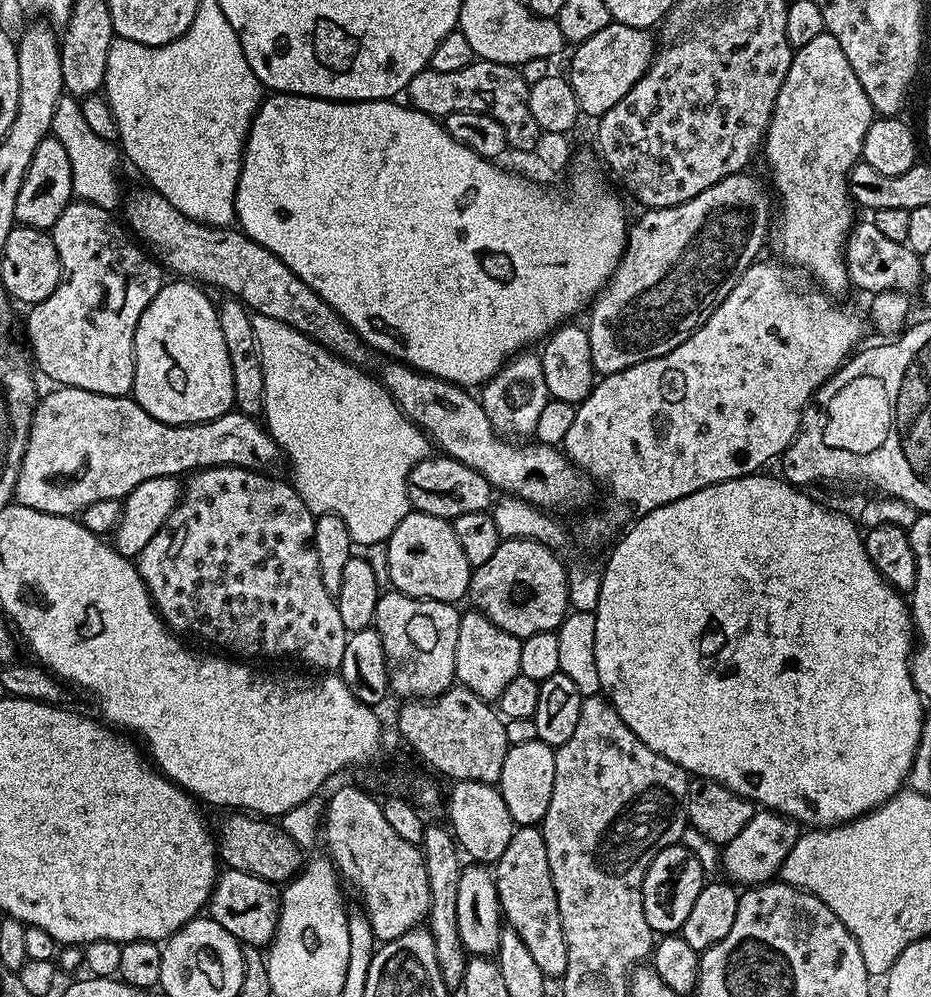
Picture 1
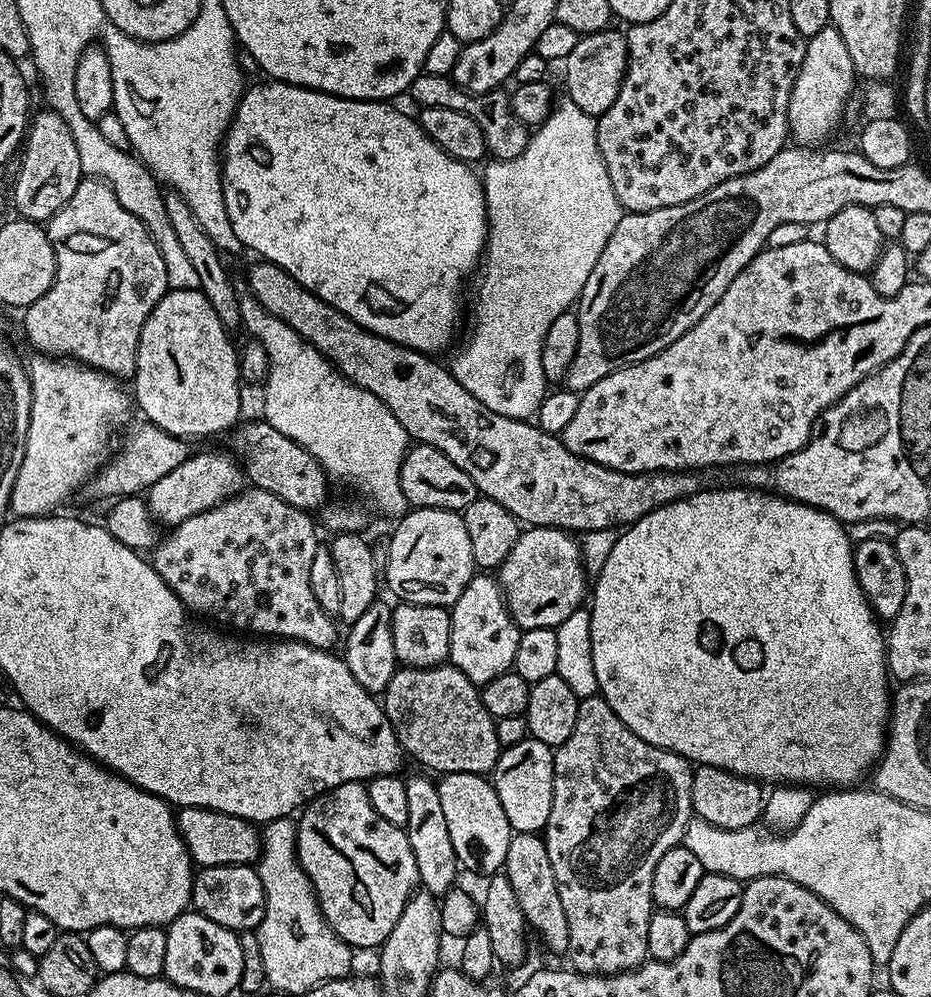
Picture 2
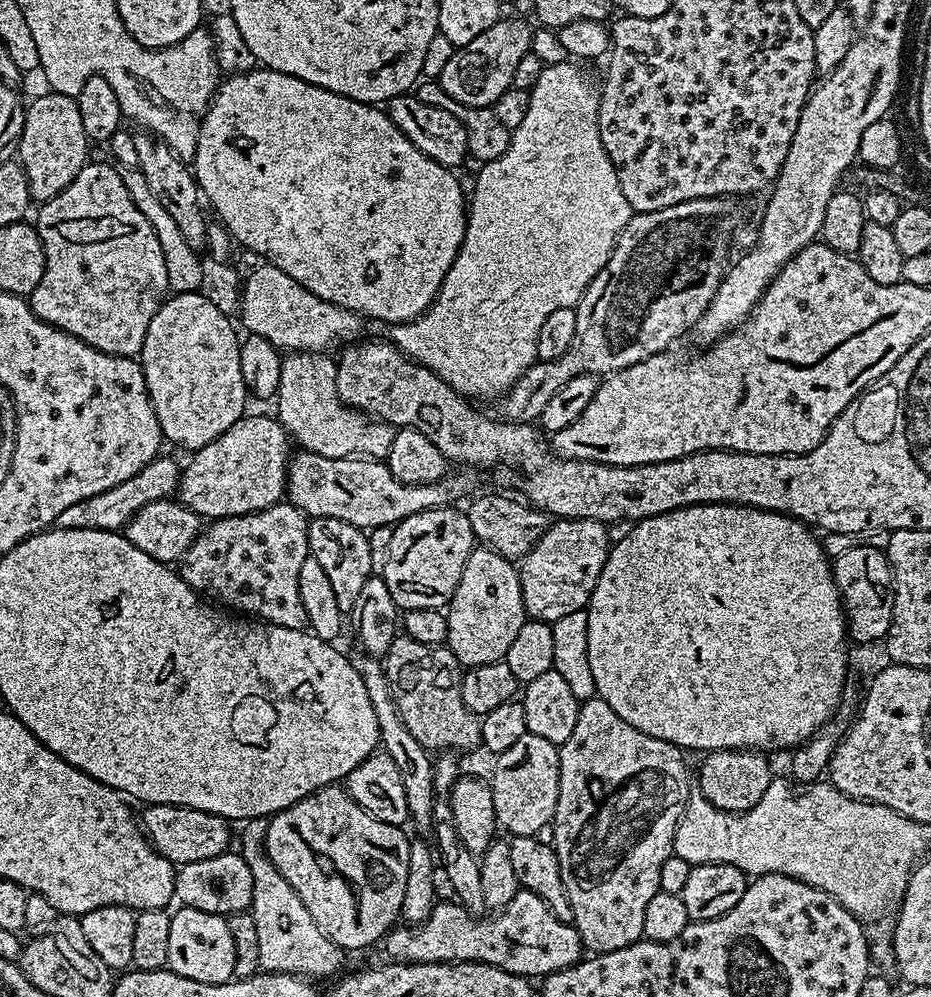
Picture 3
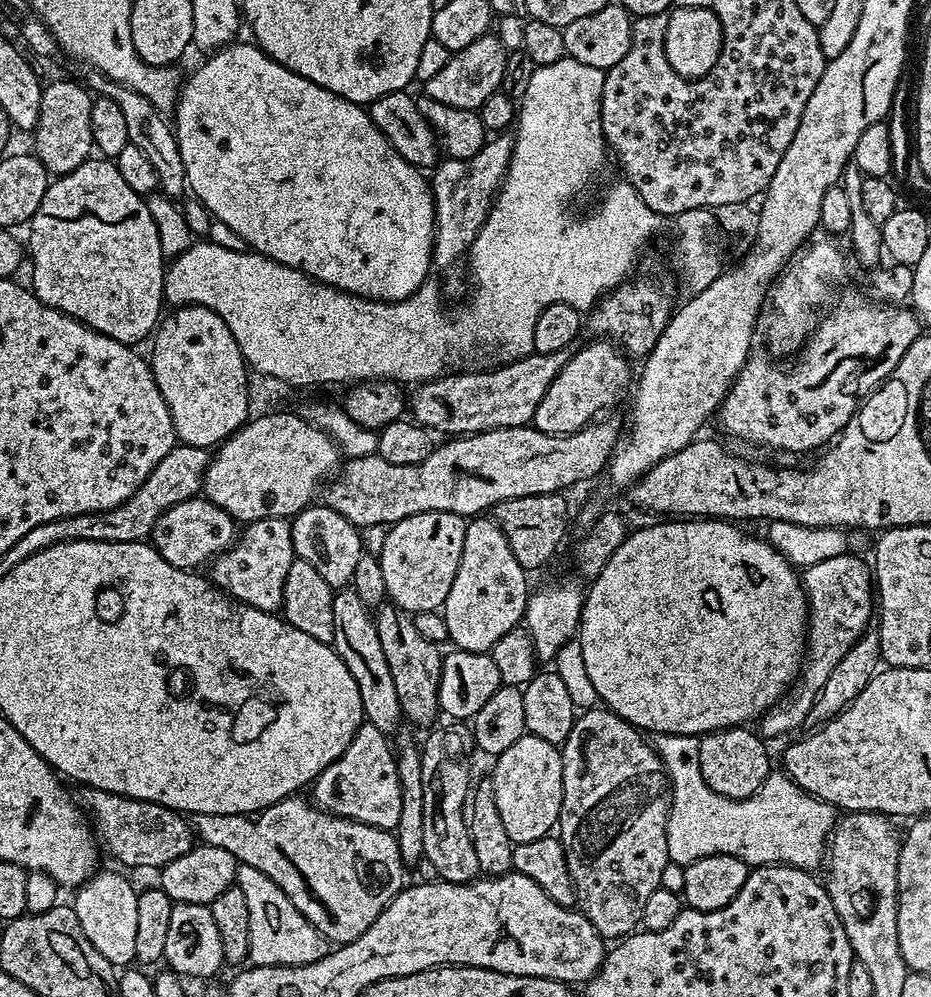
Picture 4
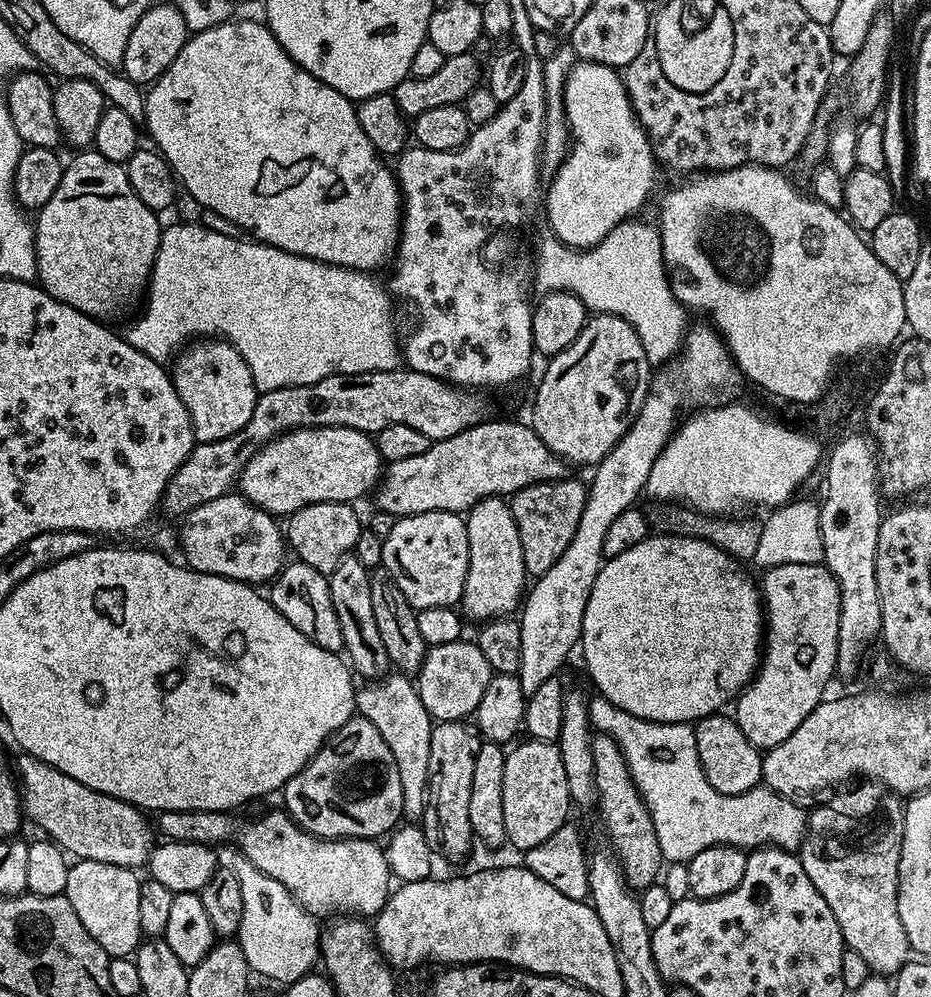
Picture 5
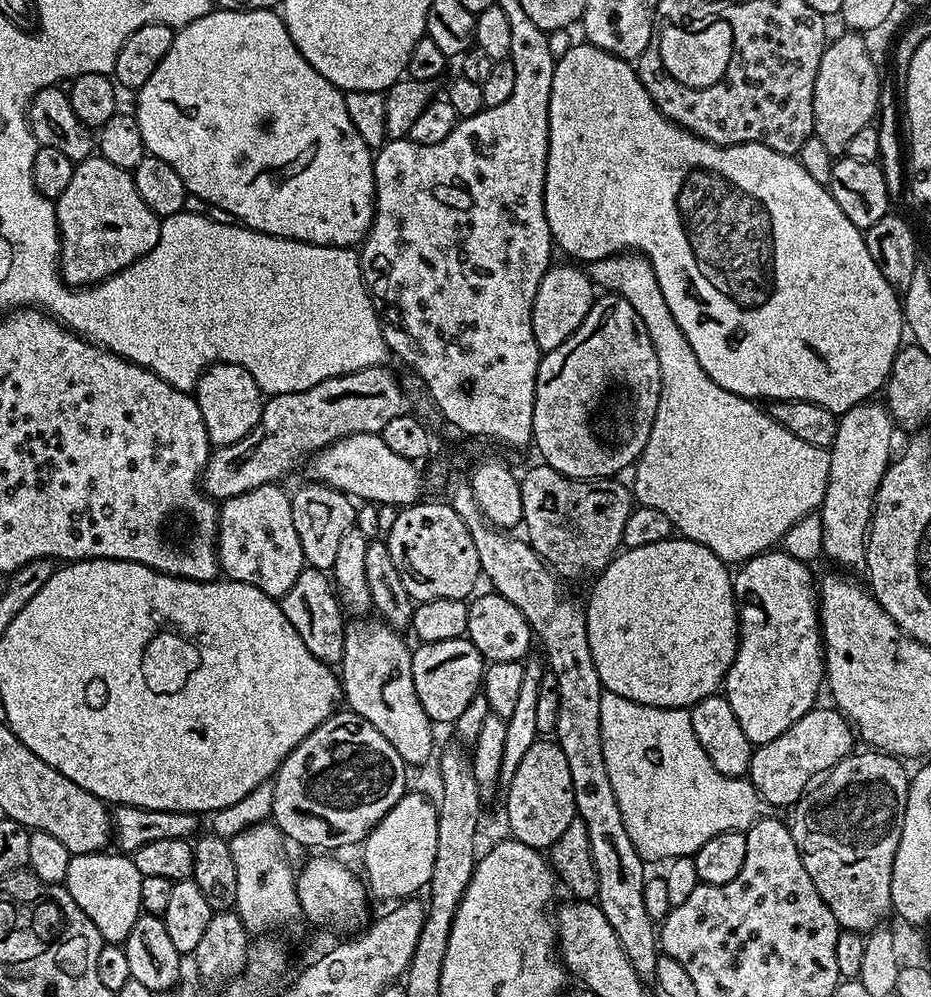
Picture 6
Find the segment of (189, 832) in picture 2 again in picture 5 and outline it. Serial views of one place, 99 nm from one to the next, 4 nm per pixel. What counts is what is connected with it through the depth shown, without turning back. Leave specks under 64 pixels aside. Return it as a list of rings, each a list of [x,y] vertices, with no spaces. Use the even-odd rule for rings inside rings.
[[[27,754],[17,755],[14,772],[22,801],[22,812],[41,828],[47,839],[63,848],[69,857],[90,862],[110,862],[140,870],[145,867],[154,847],[154,828],[141,809],[125,800],[90,790],[82,782],[74,782],[70,774],[62,774],[54,766]]]

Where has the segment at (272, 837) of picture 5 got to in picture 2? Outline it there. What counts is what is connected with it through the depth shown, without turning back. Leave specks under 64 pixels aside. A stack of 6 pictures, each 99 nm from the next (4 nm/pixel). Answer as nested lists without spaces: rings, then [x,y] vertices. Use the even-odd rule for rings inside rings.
[[[351,780],[316,797],[299,813],[296,826],[296,857],[302,870],[310,878],[312,889],[320,901],[326,922],[347,942],[353,950],[359,948],[379,949],[386,942],[394,922],[402,918],[402,910],[420,879],[414,862],[414,850],[410,850],[408,833],[394,822],[386,822],[370,802],[367,787],[359,780]]]

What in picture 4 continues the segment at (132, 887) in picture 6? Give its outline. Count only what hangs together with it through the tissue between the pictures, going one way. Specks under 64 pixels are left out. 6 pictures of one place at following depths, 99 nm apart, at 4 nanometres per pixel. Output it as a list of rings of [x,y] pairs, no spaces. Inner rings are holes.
[[[97,871],[85,884],[75,889],[76,901],[70,906],[78,914],[82,934],[90,938],[94,950],[113,966],[128,966],[135,961],[136,931],[138,931],[138,892],[124,876],[116,872]]]

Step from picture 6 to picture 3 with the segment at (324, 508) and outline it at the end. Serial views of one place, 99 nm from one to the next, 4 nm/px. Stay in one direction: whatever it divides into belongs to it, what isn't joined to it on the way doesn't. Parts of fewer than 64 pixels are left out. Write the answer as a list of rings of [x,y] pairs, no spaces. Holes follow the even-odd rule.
[[[313,516],[308,522],[308,551],[311,556],[318,558],[318,563],[330,581],[338,610],[351,614],[356,608],[358,594],[362,594],[362,586],[366,586],[366,582],[372,577],[367,535],[361,529],[350,526],[350,522],[342,522],[342,518]]]

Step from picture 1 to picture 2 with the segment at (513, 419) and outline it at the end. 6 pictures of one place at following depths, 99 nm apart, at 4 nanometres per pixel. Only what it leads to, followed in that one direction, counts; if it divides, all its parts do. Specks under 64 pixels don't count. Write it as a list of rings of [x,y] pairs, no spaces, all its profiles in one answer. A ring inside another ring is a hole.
[[[557,103],[553,107],[545,120],[529,135],[526,150],[522,150],[522,154],[518,154],[518,158],[493,159],[491,163],[485,163],[483,165],[483,167],[485,166],[484,172],[482,171],[484,201],[488,211],[488,238],[484,241],[482,263],[474,272],[476,289],[472,292],[472,320],[476,325],[473,326],[468,341],[453,354],[450,371],[455,380],[462,382],[462,386],[466,390],[470,390],[474,394],[474,398],[478,398],[478,402],[482,402],[482,406],[494,410],[494,414],[502,414],[506,418],[515,420],[528,420],[535,417],[536,411],[539,410],[540,403],[543,402],[546,395],[546,381],[542,370],[542,342],[546,330],[550,330],[550,322],[554,322],[554,318],[569,311],[579,301],[582,290],[586,286],[586,278],[590,278],[590,270],[594,270],[594,262],[598,262],[610,234],[614,234],[614,226],[618,226],[622,209],[614,194],[614,186],[610,186],[610,174],[606,174],[606,162],[602,162],[602,154],[598,150],[596,120],[590,114],[583,113],[578,106],[572,103]]]

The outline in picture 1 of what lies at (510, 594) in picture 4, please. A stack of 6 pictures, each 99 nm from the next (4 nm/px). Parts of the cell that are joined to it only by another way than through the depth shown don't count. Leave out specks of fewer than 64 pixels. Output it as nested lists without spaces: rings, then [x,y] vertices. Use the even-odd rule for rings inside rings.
[[[475,610],[465,611],[458,626],[458,646],[454,650],[454,666],[456,680],[463,687],[478,694],[482,699],[494,702],[506,690],[506,686],[515,676],[520,675],[522,662],[522,646],[514,634],[506,634],[506,630],[498,630],[490,618],[486,618]]]

